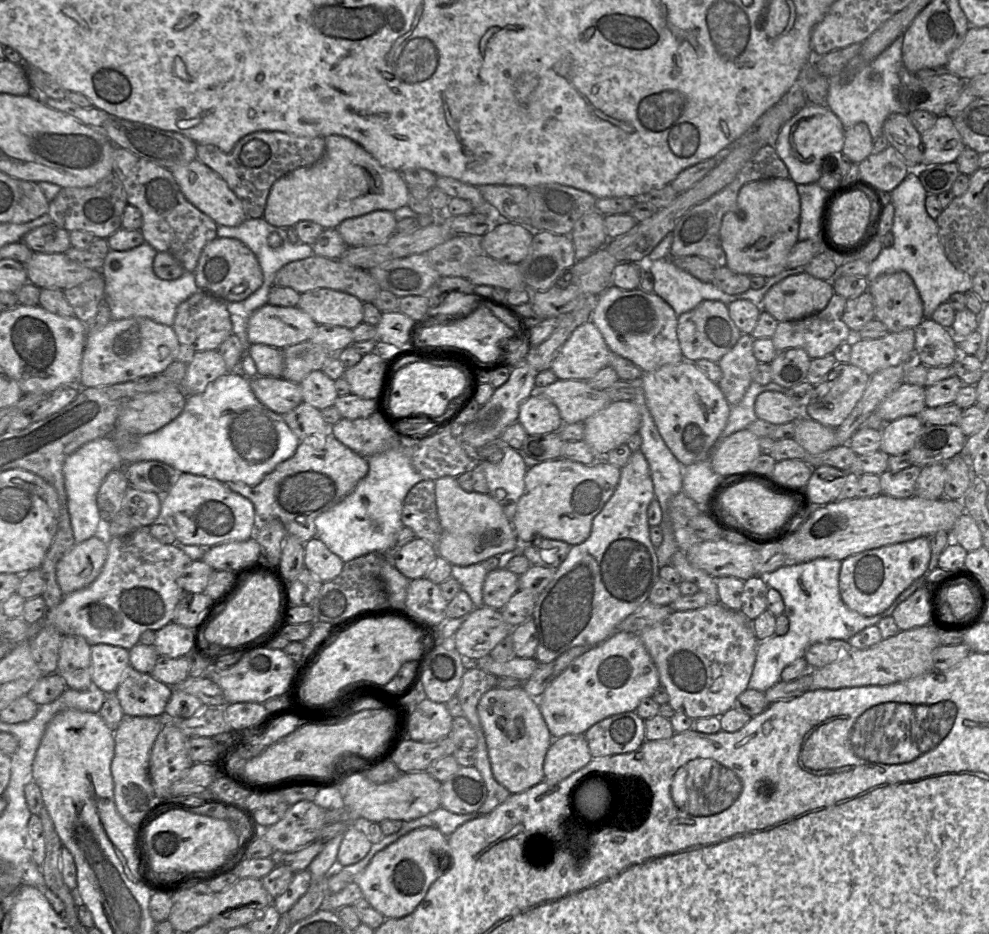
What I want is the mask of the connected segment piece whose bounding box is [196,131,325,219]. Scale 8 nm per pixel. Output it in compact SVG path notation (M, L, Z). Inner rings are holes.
M257 131L241 138L229 152L197 144L197 158L218 173L241 200L248 218L261 218L272 185L289 172L318 162L325 153L321 136L302 137L280 131Z

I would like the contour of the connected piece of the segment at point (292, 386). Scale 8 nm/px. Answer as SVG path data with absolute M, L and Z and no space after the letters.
M256 376L250 379L250 385L259 401L275 413L286 414L303 403L298 383L283 378Z

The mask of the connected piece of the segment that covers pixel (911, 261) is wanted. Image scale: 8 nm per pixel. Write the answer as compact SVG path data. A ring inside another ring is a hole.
M910 170L890 195L890 203L894 207L891 229L894 243L889 248L882 248L876 259L869 264L866 279L871 282L882 274L906 272L913 279L921 298L924 318L931 318L937 307L947 302L953 293L971 290L972 277L957 270L947 259L939 240L936 220L928 215L925 208L927 193L919 180L918 170Z

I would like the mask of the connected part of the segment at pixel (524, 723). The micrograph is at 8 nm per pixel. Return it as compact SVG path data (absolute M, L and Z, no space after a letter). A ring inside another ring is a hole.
M522 686L494 687L477 705L494 778L511 794L523 792L544 780L543 763L552 736L540 712L538 701Z

